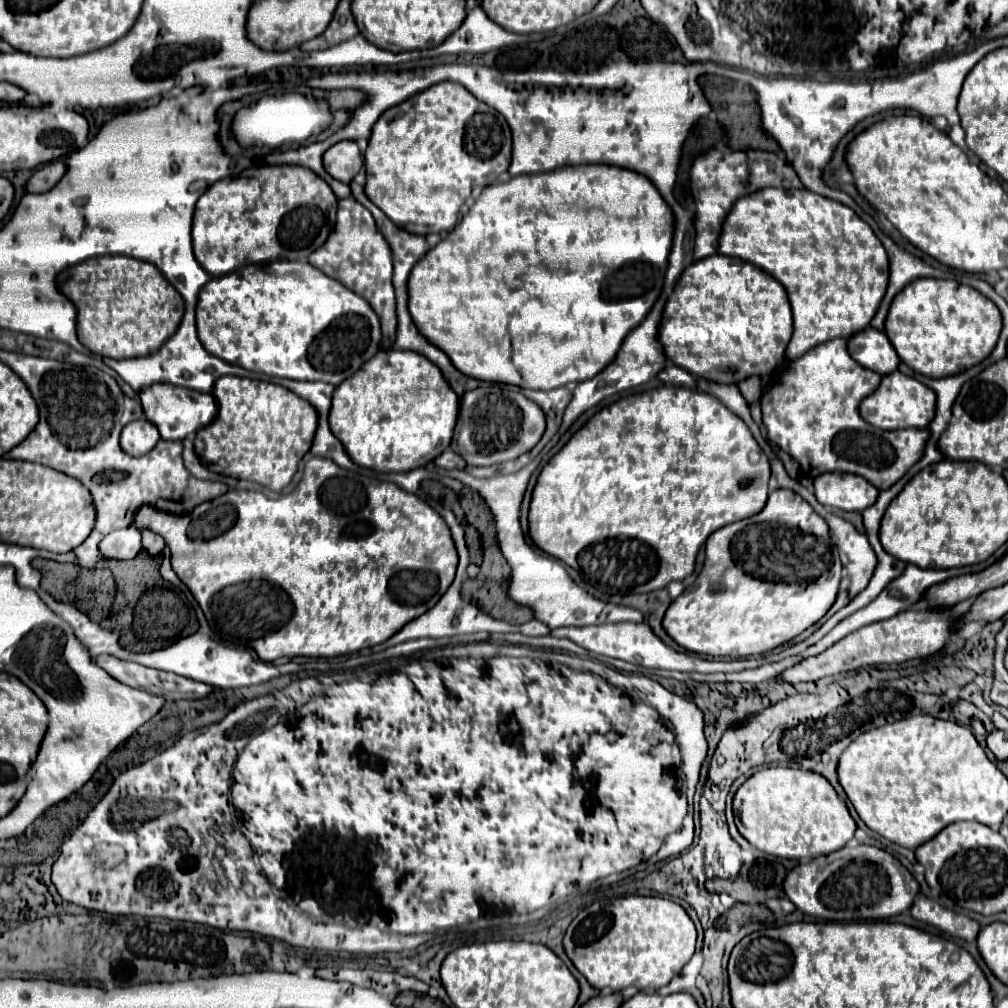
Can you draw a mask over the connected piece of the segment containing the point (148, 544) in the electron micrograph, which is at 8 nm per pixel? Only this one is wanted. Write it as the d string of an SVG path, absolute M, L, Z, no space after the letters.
M143 532L143 548L151 554L151 556L159 556L165 548L165 542L161 536L153 534L153 532Z

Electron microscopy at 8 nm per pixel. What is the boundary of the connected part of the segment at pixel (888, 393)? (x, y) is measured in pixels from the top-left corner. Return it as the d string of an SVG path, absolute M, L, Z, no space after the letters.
M893 372L881 378L881 384L875 390L875 394L871 394L861 402L861 416L881 430L925 428L935 418L935 408L937 408L937 396L931 388L901 372Z

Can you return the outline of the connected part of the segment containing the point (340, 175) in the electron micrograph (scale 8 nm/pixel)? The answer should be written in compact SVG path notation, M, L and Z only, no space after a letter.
M345 140L345 142L337 142L335 146L331 146L325 152L323 162L325 162L325 170L333 178L349 184L357 176L357 172L361 170L363 156L361 156L357 142Z

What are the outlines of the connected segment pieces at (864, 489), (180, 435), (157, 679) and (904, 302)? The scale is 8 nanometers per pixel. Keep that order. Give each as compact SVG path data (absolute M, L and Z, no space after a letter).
M825 472L815 480L815 496L823 506L845 512L863 512L877 502L879 490L857 474Z
M151 386L149 390L141 390L139 396L141 396L141 404L147 420L157 426L163 440L183 440L187 434L193 434L209 426L209 422L213 422L213 418L217 416L217 402L213 394L197 394L195 390L177 390L177 386Z
M105 654L97 656L95 662L119 682L133 686L133 688L141 688L155 696L163 696L165 700L199 700L217 690L215 686L205 684L205 682L183 678L173 672L145 668L137 662L119 660L119 658L105 656Z
M919 278L905 286L893 300L885 334L899 358L919 374L929 378L955 376L983 362L997 344L1001 332L1001 312L981 292L955 280Z

